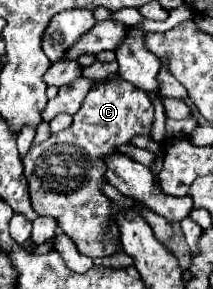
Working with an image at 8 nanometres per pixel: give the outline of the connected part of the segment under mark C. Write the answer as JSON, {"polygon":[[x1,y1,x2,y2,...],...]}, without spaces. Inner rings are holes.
{"polygon":[[114,77,106,83,98,83,86,95,80,111,74,115,70,129,54,133,48,141,32,145,24,157,24,177,28,179,30,203,38,215,54,217,58,227,76,243,82,255,92,259,116,253,120,247,120,231,114,221,112,203,102,195,100,185,106,171,104,157,116,153,120,145,130,143,134,135,150,137,150,125,154,119,154,107,150,97,132,83],[108,237,108,243,102,239]]}

